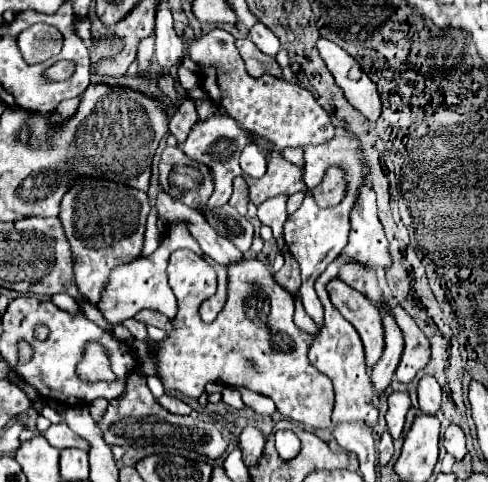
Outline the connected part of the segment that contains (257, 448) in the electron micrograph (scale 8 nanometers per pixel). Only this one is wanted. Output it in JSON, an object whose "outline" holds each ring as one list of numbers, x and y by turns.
{"outline":[[249,426,239,434,239,446,243,450,243,462,247,466,257,464,259,456,263,454,263,446,265,446,265,436,261,430]]}

